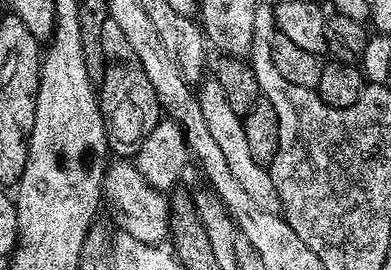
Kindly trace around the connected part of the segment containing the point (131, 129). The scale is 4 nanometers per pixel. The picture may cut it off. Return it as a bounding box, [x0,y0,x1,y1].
[98,17,161,157]

